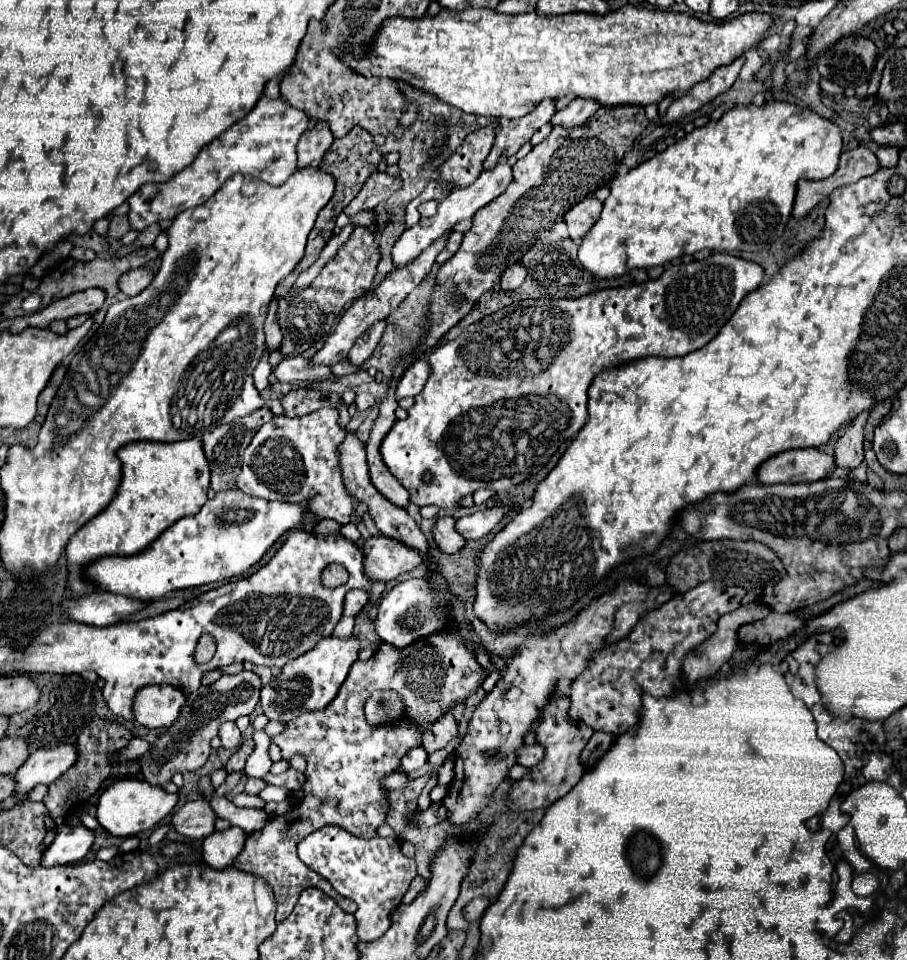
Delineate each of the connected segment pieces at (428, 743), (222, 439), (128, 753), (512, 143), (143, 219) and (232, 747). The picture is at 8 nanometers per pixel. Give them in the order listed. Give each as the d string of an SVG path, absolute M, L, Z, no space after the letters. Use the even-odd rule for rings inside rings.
M446 713L442 715L442 719L438 719L432 727L428 727L424 731L424 741L422 741L422 747L428 751L428 753L434 753L438 749L444 749L452 739L458 737L458 725L456 725L456 719L452 717L452 713Z
M262 407L262 409L256 409L252 411L250 415L242 417L242 419L236 419L234 423L228 423L228 425L222 425L214 431L210 431L210 435L204 435L202 437L202 445L204 445L204 455L208 459L208 465L210 465L210 487L220 493L220 491L230 491L236 487L236 479L240 475L240 467L242 467L242 451L248 447L250 439L256 435L258 427L262 427L262 423L268 423L272 419L272 411L268 407Z
M134 737L134 739L132 739L132 741L122 749L122 751L118 751L118 753L116 753L116 757L114 757L114 759L116 759L116 761L130 761L132 759L139 758L150 748L150 743L139 737Z
M546 99L546 103L540 103L530 115L524 115L520 119L510 119L510 121L504 119L500 131L496 133L494 147L488 159L484 161L484 169L492 169L500 157L514 157L518 149L524 143L528 143L532 135L552 119L554 113L556 113L554 101Z
M262 95L246 119L238 121L209 143L208 147L204 147L186 169L164 183L144 184L130 196L128 219L132 229L142 231L152 223L174 219L178 213L206 203L206 199L210 199L210 195L214 195L214 191L218 191L218 187L222 187L224 181L236 173L252 175L268 185L282 185L296 171L294 151L300 135L306 129L308 115L304 111L284 103L282 99L270 99Z
M234 721L222 723L218 737L220 737L220 741L222 741L222 747L228 749L228 751L236 751L236 749L242 745L242 733L240 733L240 729L236 727Z

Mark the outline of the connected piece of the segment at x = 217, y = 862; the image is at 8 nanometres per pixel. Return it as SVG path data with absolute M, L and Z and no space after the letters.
M230 827L226 831L220 831L220 833L206 837L202 843L204 863L208 863L214 869L232 867L236 855L244 847L246 837L248 837L248 833L240 827Z

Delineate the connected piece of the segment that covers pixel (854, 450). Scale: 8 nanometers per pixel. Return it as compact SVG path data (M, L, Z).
M868 413L858 415L858 421L854 421L846 429L846 433L838 439L836 453L834 453L838 467L852 471L852 469L860 467L860 463L864 461L864 445L862 445L864 443L864 433L862 433L862 429L864 429L866 417L868 417Z

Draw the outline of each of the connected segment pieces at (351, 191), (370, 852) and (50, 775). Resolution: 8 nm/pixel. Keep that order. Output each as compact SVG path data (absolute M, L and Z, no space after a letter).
M352 127L342 139L338 139L336 145L332 145L332 149L326 151L324 159L320 161L320 171L332 173L334 181L336 181L336 191L332 195L332 199L324 205L324 209L320 211L314 229L308 235L308 245L306 245L306 255L302 257L302 261L296 265L296 273L304 273L320 255L320 251L324 249L324 245L330 241L330 237L334 235L334 227L336 227L336 217L342 213L342 209L358 195L358 191L362 189L362 185L366 183L366 179L376 171L378 163L382 161L382 155L376 147L376 143L372 141L372 135L362 129L362 127Z
M326 825L326 827L310 833L308 837L304 837L298 843L298 855L300 855L300 859L310 869L314 869L316 873L324 875L340 895L356 901L358 911L354 913L354 917L356 917L358 939L360 941L374 941L380 935L384 935L388 931L388 927L390 927L390 913L400 905L400 901L402 903L412 903L426 889L426 879L420 877L420 875L416 875L416 863L414 863L414 859L408 859L408 857L402 855L398 841L360 839L360 837L354 837L352 833L348 833L346 829L338 827L338 825Z
M62 745L62 747L56 747L56 749L42 749L42 751L32 753L26 759L26 763L14 775L16 789L14 789L12 795L16 799L18 797L26 799L28 793L36 785L40 785L40 783L44 783L44 785L54 783L74 763L76 763L74 745Z

